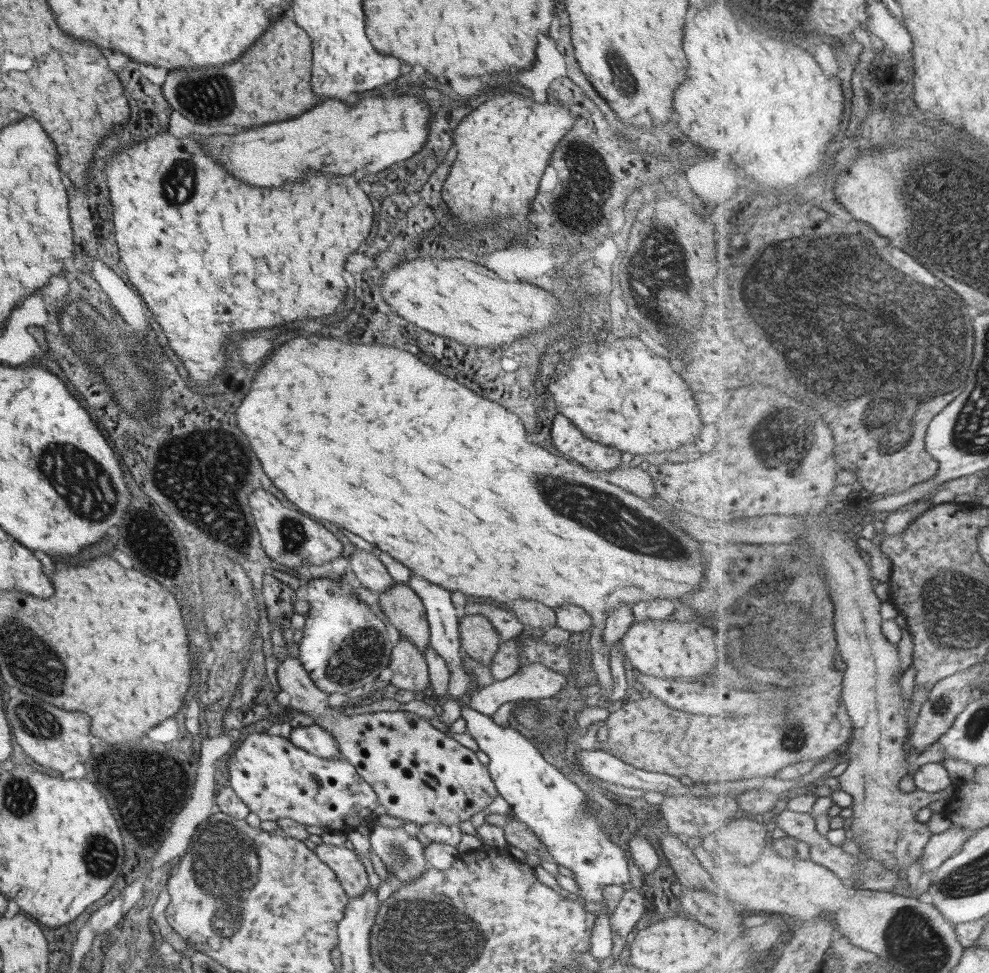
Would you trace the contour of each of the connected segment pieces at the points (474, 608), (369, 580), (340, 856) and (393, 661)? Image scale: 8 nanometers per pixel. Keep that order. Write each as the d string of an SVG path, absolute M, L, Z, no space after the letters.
M466 600L464 608L459 615L478 614L484 616L499 635L501 642L516 637L522 629L522 624L516 619L514 613L507 606L495 608L487 604L479 604L476 600Z
M355 549L349 555L349 568L357 578L357 582L375 596L379 596L384 590L390 588L392 579L385 570L383 564L377 559L377 551L372 553Z
M321 843L316 845L314 853L336 874L341 888L348 897L361 896L362 892L366 891L368 888L367 873L354 851L344 846Z
M400 634L397 644L391 650L388 668L393 671L389 684L397 690L419 692L425 700L433 702L424 656Z

